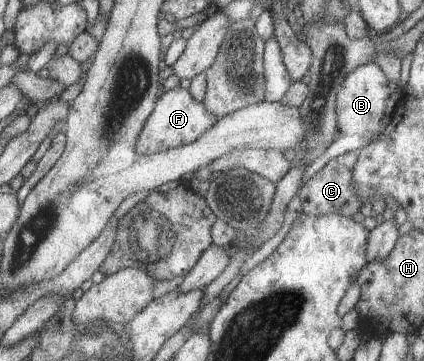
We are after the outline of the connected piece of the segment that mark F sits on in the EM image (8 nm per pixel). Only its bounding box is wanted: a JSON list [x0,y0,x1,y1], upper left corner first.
[137,87,219,154]

